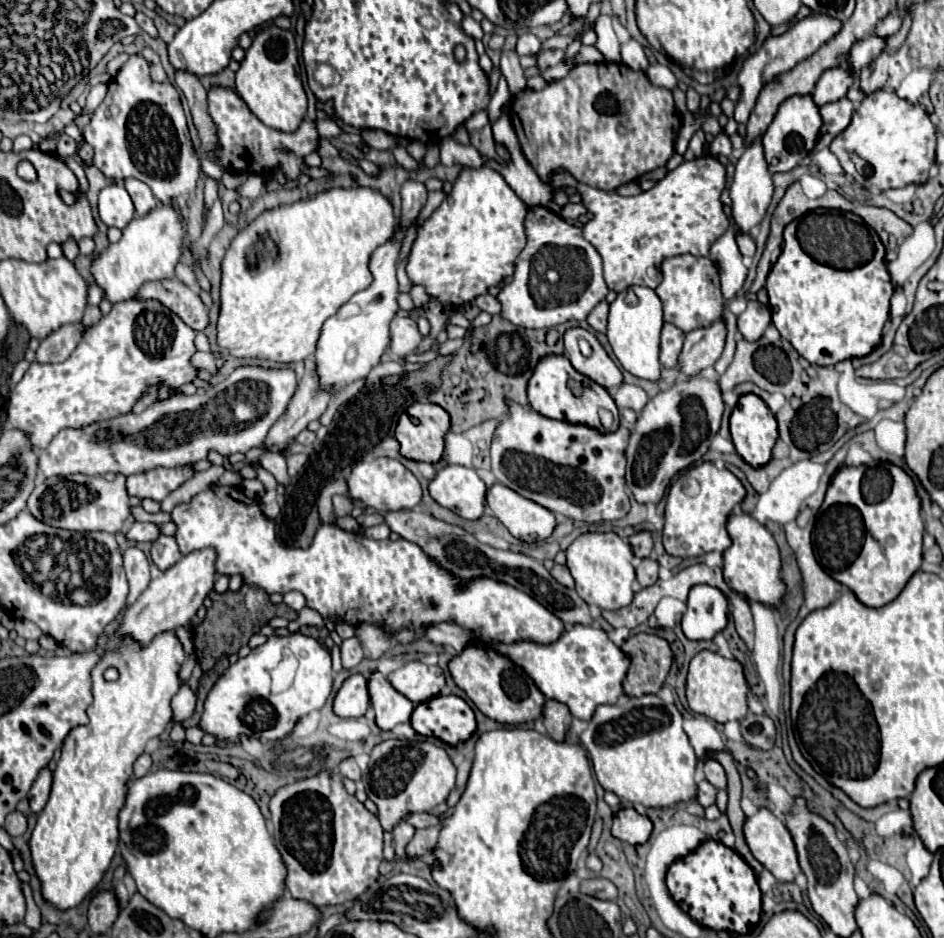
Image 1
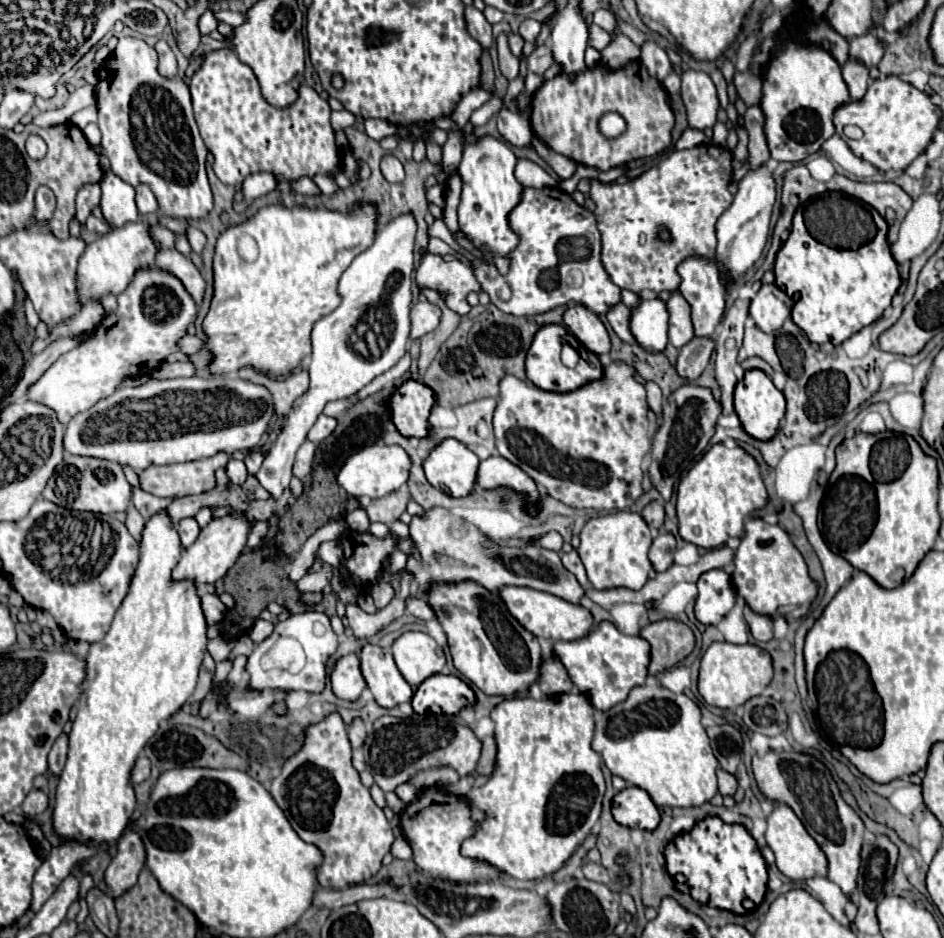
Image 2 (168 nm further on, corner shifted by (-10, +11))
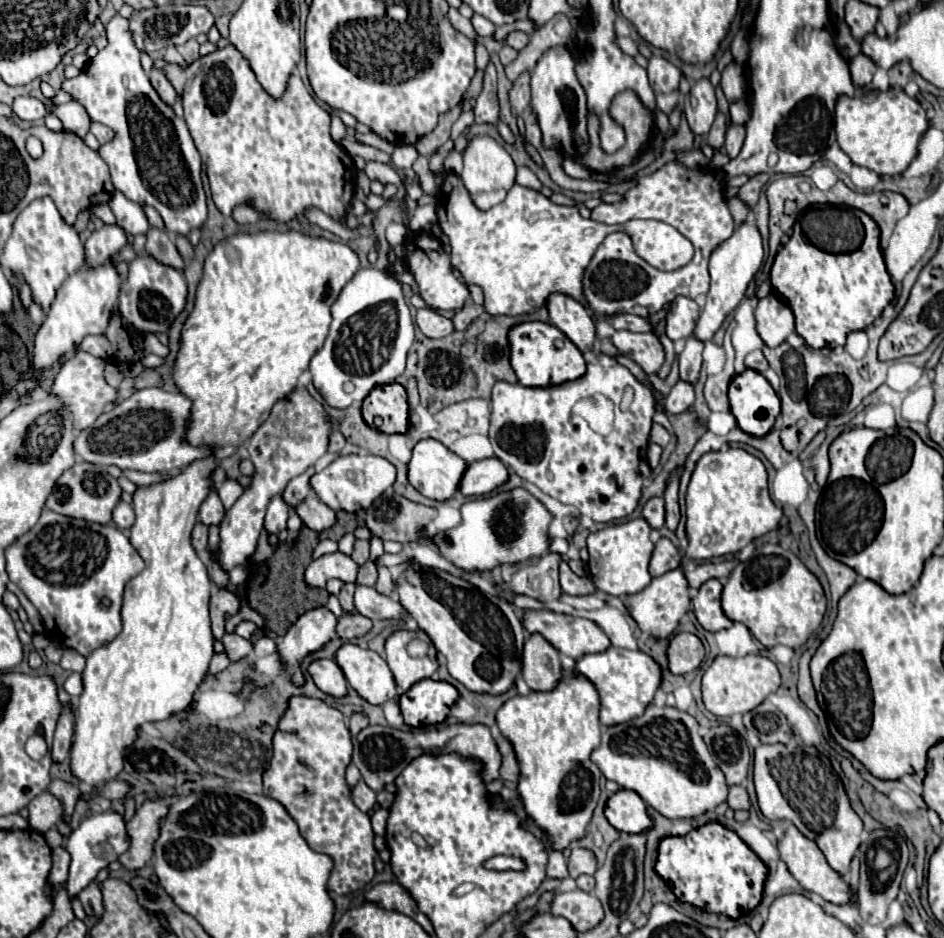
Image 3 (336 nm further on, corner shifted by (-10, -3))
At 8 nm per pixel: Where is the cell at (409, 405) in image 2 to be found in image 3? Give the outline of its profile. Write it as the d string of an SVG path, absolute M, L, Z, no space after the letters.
M396 382L372 388L372 392L362 402L362 418L370 428L374 422L374 426L386 434L406 432L408 430L406 390Z

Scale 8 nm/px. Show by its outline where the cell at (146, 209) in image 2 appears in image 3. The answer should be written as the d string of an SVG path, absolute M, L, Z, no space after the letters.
M114 192L110 198L110 208L116 216L116 224L128 234L128 236L136 236L136 234L146 234L150 224L146 220L146 214L142 212L140 204L128 200L122 192Z

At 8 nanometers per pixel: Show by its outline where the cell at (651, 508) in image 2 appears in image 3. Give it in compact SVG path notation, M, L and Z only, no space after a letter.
M656 496L656 498L650 498L644 508L642 508L642 514L644 518L648 520L648 524L652 528L662 528L664 526L664 498L662 496Z

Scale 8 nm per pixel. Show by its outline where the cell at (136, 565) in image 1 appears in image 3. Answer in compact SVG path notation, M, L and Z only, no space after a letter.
M120 500L118 506L116 506L114 512L112 512L112 522L114 522L120 530L126 532L126 530L130 528L130 524L134 524L134 510L132 510L132 506L126 504L124 500Z

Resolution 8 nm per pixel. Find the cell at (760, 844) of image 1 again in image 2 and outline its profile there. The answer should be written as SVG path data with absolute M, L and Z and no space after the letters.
M776 804L772 814L768 816L768 830L766 830L766 842L776 854L776 866L778 870L792 878L792 880L808 880L814 876L826 876L826 856L814 842L814 838L806 832L800 818L794 814L794 810L786 804Z

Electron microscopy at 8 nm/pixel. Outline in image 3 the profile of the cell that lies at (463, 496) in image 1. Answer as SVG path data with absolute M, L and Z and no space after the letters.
M420 440L408 462L408 482L426 498L448 500L458 490L466 462L438 440Z

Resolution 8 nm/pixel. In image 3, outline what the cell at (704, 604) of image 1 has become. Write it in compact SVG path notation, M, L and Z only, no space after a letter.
M708 580L700 586L698 594L692 598L694 614L704 630L716 632L732 626L732 620L726 618L726 614L722 612L720 594L722 594L722 584L718 580Z

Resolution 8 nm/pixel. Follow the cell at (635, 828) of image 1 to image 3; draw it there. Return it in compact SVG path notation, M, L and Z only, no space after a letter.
M618 790L614 792L604 808L606 818L610 824L620 832L638 834L650 828L650 816L646 814L646 806L642 798L632 790Z

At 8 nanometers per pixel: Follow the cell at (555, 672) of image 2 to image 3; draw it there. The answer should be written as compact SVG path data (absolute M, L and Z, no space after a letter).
M530 634L524 642L520 674L532 690L554 688L562 676L558 650L544 636Z

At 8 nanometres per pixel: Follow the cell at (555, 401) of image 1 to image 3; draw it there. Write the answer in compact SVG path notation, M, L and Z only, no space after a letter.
M522 322L508 330L510 364L516 378L524 386L550 386L566 380L576 380L586 372L586 362L580 350L552 324L548 322Z

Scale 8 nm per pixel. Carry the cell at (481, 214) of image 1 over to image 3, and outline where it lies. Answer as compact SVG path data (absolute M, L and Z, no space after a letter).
M474 136L466 150L464 150L464 170L462 170L462 180L468 192L472 194L474 204L478 208L486 210L496 204L500 204L506 198L506 192L512 188L516 176L516 166L510 158L510 154L490 136Z

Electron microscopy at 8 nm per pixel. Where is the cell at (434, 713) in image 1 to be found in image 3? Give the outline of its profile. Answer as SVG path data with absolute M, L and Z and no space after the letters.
M430 678L414 684L398 698L404 722L418 728L444 722L450 706L458 700L458 690L448 682L434 682Z

